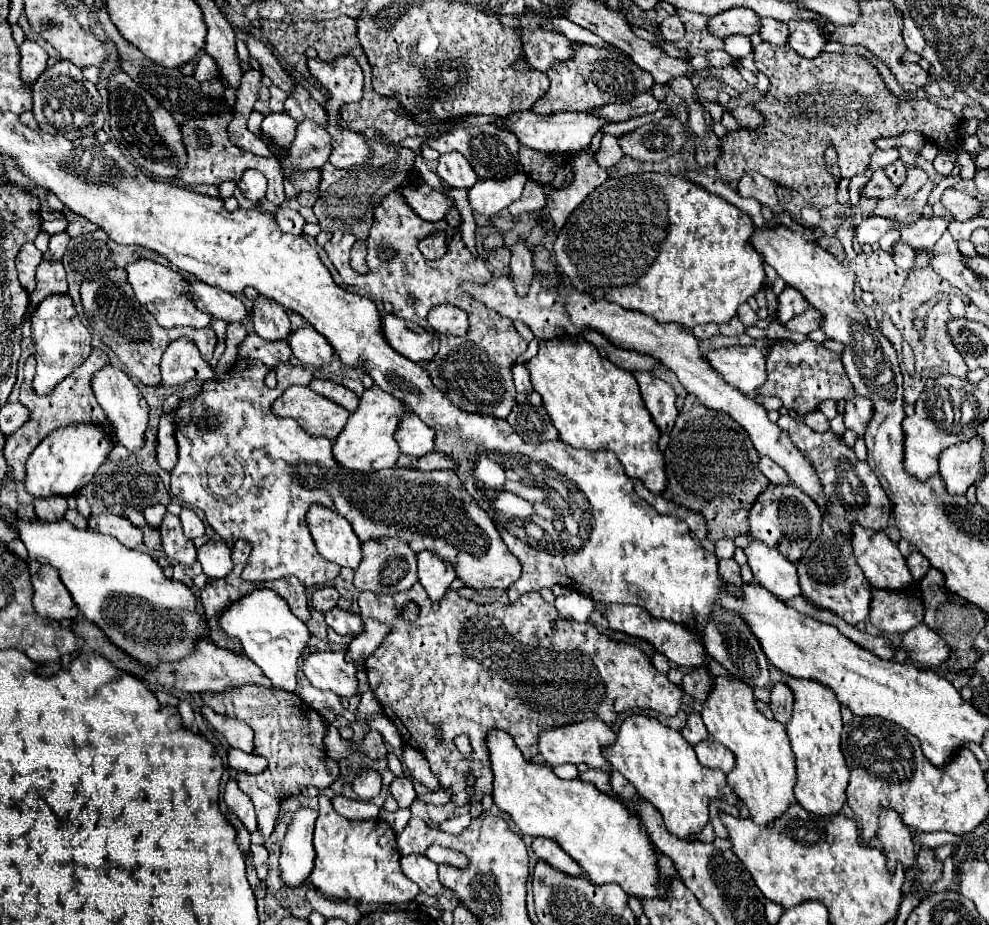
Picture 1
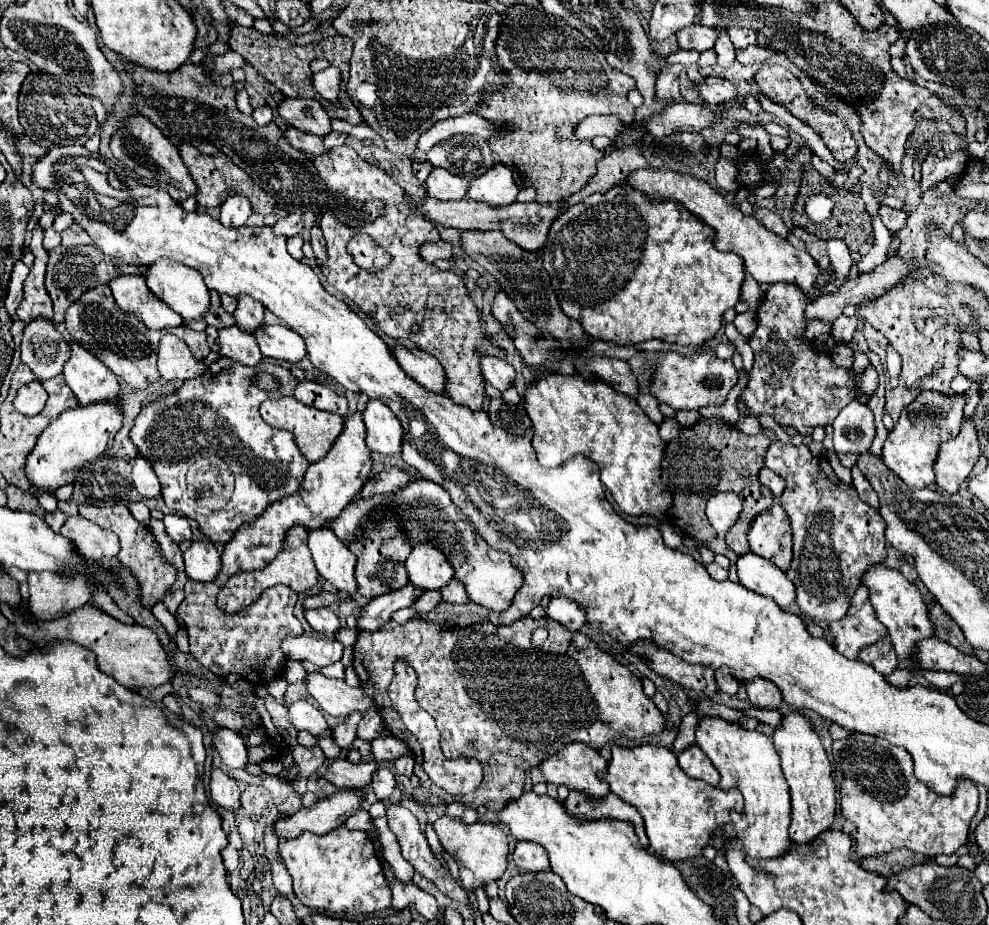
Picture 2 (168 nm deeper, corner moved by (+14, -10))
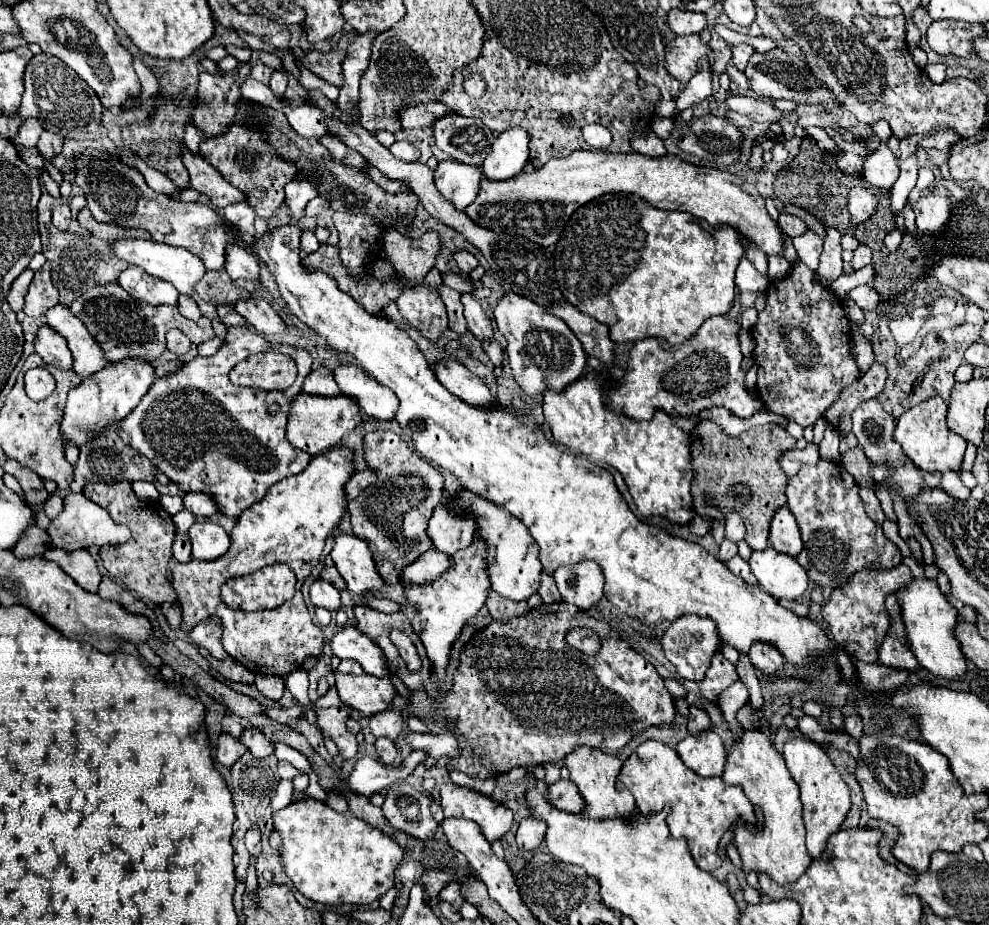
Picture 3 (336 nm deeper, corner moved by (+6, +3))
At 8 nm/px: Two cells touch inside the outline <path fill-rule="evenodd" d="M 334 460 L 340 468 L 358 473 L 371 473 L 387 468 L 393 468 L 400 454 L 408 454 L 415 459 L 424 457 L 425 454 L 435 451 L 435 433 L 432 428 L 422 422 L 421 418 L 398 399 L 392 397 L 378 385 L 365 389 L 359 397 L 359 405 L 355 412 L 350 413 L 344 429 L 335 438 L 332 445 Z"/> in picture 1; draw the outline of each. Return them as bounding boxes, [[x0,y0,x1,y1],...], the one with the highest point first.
[[333,385,407,473],[394,411,435,459]]

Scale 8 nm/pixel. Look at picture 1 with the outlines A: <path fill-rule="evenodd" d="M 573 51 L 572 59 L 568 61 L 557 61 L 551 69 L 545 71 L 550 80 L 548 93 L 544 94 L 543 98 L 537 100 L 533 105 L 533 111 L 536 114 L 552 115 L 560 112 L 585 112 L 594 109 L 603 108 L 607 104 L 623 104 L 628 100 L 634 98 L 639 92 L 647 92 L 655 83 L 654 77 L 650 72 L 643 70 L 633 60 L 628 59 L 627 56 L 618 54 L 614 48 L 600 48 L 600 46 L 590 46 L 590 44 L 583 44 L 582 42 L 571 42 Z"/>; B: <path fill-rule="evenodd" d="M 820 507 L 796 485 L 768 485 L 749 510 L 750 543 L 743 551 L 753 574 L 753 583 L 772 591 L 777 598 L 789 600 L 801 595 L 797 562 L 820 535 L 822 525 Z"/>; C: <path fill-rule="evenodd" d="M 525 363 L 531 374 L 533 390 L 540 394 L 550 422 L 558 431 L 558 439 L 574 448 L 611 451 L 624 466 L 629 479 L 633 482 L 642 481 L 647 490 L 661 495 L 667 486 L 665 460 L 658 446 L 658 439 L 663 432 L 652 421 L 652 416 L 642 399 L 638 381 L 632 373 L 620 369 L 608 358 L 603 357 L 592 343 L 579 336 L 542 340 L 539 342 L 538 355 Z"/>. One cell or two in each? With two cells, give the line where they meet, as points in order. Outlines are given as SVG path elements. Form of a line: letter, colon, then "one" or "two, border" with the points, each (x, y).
A: one
B: two, border (751, 539), (758, 539), (767, 545), (775, 547), (785, 557), (796, 563)
C: one

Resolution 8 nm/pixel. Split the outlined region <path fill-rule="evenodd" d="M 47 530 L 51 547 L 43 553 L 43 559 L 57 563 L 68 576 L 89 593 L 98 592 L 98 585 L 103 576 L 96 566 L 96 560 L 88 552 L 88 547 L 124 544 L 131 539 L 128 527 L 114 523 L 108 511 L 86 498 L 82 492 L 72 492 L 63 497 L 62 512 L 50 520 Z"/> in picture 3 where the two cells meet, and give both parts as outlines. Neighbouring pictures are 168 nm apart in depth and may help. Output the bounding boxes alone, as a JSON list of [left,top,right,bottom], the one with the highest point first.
[[47,493,131,551],[43,546,103,593]]

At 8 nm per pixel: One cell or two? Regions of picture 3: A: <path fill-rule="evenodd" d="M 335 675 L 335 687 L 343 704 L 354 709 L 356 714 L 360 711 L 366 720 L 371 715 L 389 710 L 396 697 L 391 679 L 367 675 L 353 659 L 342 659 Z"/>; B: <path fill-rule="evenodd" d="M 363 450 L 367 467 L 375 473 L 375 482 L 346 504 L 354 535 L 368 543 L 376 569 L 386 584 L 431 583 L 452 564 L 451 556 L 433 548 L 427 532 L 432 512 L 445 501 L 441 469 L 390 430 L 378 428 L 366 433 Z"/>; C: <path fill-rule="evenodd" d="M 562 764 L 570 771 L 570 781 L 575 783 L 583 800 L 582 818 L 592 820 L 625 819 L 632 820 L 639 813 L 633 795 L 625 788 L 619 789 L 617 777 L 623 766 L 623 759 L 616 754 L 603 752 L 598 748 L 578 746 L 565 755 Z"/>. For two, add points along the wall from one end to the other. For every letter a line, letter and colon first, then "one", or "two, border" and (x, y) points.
A: two, border (335, 672), (339, 671), (355, 675), (363, 674)
B: two, border (432, 548), (418, 556), (401, 572), (400, 582)
C: one

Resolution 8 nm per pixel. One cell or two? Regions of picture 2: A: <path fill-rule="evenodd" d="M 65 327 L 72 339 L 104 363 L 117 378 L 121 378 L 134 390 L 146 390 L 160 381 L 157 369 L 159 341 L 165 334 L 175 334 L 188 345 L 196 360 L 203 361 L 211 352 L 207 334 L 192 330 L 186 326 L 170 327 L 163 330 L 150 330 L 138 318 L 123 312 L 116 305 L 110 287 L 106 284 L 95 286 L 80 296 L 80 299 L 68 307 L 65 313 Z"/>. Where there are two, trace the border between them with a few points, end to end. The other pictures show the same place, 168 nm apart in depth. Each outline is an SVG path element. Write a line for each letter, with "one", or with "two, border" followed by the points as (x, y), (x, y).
A: one

